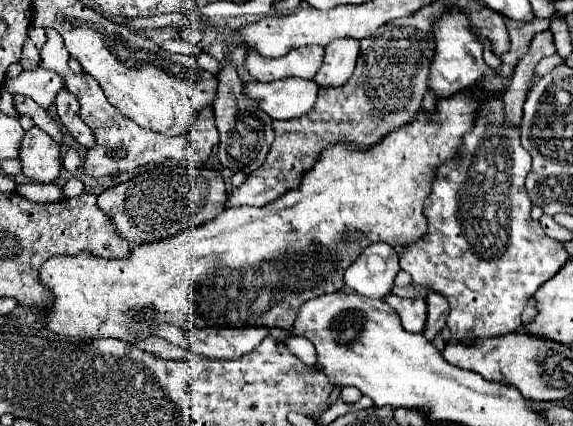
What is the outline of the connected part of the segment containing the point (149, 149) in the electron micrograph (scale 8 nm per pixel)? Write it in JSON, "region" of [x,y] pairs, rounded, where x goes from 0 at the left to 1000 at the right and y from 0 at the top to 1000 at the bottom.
{"region":[[[82,68],[82,101],[72,120],[72,143],[68,153],[75,162],[96,167],[110,181],[113,209],[120,209],[127,223],[134,223],[138,246],[141,246],[141,275],[145,284],[162,303],[166,312],[166,331],[169,345],[152,354],[152,378],[148,378],[148,401],[159,415],[180,415],[190,406],[208,406],[208,401],[232,401],[243,387],[260,387],[260,383],[281,383],[288,373],[361,373],[368,364],[372,340],[382,336],[382,308],[375,303],[375,275],[372,275],[372,251],[361,246],[361,256],[354,256],[354,265],[347,265],[347,275],[340,275],[333,308],[312,317],[312,322],[291,322],[281,312],[271,312],[267,303],[250,303],[243,293],[236,293],[225,275],[215,275],[215,265],[208,265],[208,256],[201,256],[183,218],[176,214],[176,200],[152,171],[131,176],[117,143],[120,143],[120,124],[110,106],[110,92],[103,77],[96,77],[92,68]]]}

